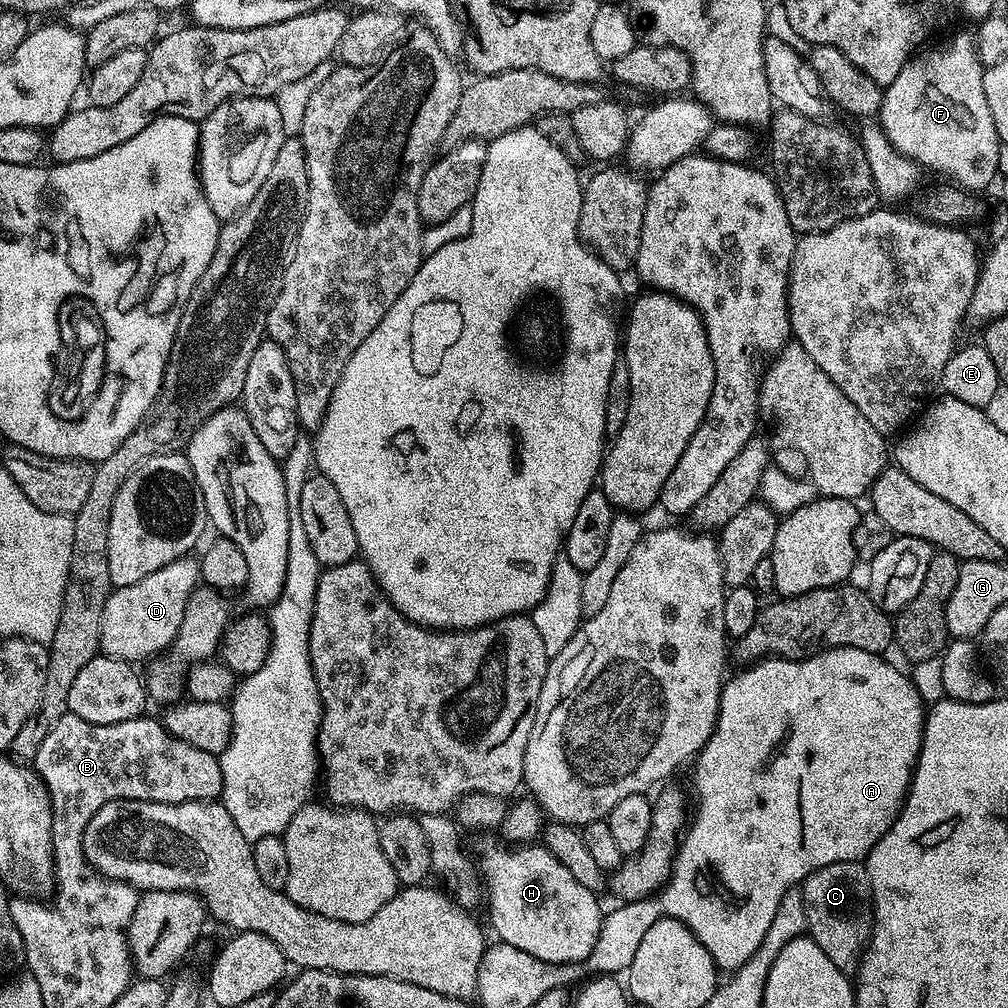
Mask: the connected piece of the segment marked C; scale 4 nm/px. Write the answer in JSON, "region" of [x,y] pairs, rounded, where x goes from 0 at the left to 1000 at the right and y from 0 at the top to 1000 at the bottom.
{"region":[[[840,853],[839,855],[827,855],[823,859],[810,861],[796,874],[798,881],[798,909],[802,912],[801,928],[806,930],[815,942],[839,966],[848,965],[853,958],[853,949],[857,947],[862,933],[865,931],[865,915],[867,906],[865,903],[865,880],[861,870],[861,862],[852,853]]]}

